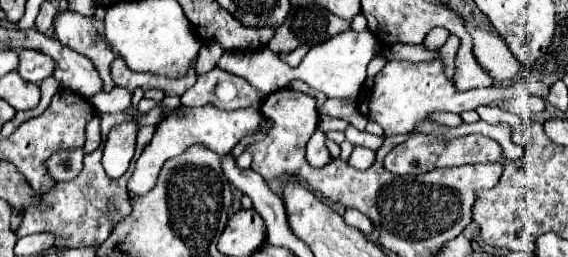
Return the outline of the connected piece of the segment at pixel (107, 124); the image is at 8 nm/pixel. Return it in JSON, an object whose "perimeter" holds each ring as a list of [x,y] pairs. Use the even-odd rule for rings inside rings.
{"perimeter":[[[97,113],[97,117],[101,117],[101,133],[103,139],[109,135],[111,127],[117,123],[123,123],[123,113]]]}

